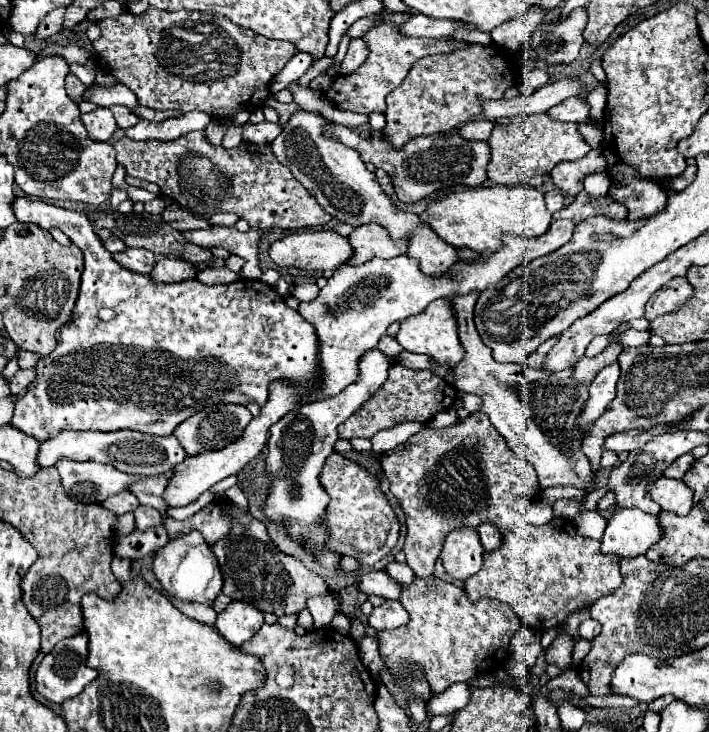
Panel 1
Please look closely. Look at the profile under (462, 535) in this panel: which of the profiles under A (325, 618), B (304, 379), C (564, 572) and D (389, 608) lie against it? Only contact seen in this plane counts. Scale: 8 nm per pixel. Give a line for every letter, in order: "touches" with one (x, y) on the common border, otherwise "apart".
A: apart
B: apart
C: touches (448, 533)
D: apart

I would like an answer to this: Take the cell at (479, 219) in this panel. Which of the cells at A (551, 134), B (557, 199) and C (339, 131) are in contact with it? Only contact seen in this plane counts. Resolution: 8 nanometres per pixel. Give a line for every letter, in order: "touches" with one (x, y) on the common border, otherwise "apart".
A: touches (508, 185)
B: touches (545, 204)
C: touches (475, 187)

